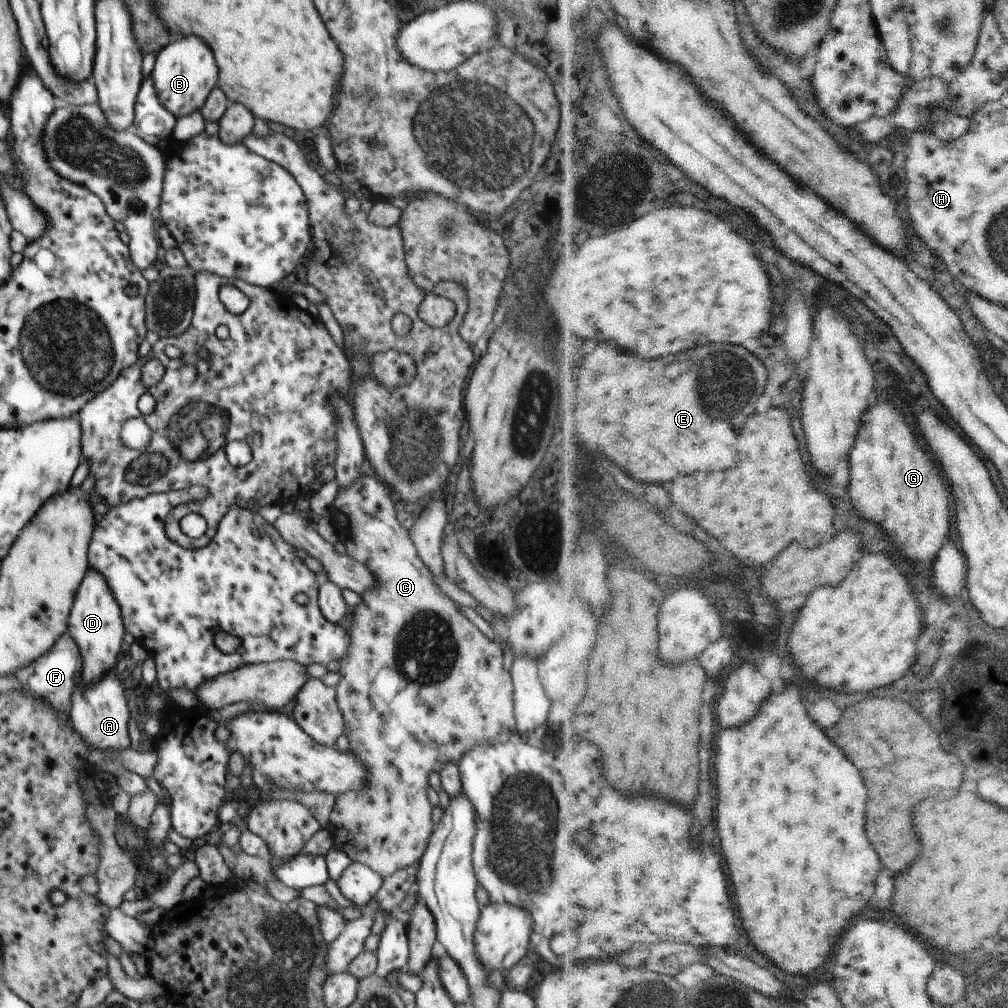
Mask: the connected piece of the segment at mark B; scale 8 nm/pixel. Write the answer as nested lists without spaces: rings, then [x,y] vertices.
[[[178,36],[155,56],[151,79],[162,106],[177,119],[201,110],[210,91],[217,86],[219,68],[210,47],[200,37]]]

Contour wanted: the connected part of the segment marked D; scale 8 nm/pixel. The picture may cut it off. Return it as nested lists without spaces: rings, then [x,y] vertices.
[[[89,568],[89,571],[84,575],[76,591],[67,623],[67,633],[78,645],[82,655],[83,663],[79,676],[81,682],[89,687],[100,681],[108,673],[108,670],[114,672],[116,658],[122,650],[120,646],[122,646],[122,637],[126,630],[121,608],[105,578],[98,571]]]

